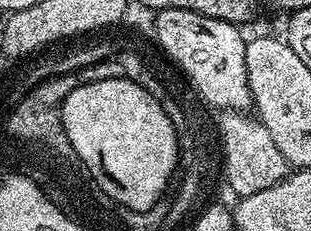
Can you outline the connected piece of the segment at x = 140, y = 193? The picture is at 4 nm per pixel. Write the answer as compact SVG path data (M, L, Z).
M116 77L75 87L75 91L71 91L71 95L67 95L61 105L61 126L65 128L71 147L85 164L93 183L98 184L101 190L119 205L135 212L143 212L165 197L165 191L170 188L169 166L173 161L175 127L161 103L139 83L128 81L125 77Z

